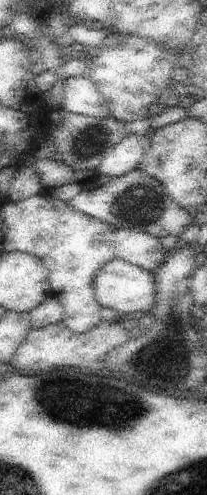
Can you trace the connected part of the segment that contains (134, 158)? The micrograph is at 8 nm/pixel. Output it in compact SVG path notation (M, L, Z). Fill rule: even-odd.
M126 135L105 157L97 168L97 174L121 177L130 171L139 170L147 150L150 135Z

